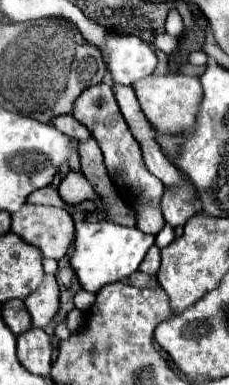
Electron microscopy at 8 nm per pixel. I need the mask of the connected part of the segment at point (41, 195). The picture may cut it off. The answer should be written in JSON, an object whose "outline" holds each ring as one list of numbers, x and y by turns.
{"outline":[[51,185,49,187,43,187,39,191,33,191,27,201,33,203,33,205,55,205,55,207,63,207,63,209,69,209,71,207,65,201,61,201,57,189,53,189]]}

